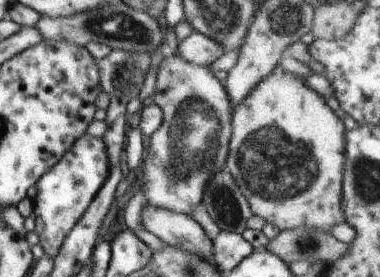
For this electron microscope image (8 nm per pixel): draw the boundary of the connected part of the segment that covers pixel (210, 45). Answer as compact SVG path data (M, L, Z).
M198 32L192 33L186 39L179 41L176 51L182 60L206 68L225 52L222 44L218 44L216 40Z

